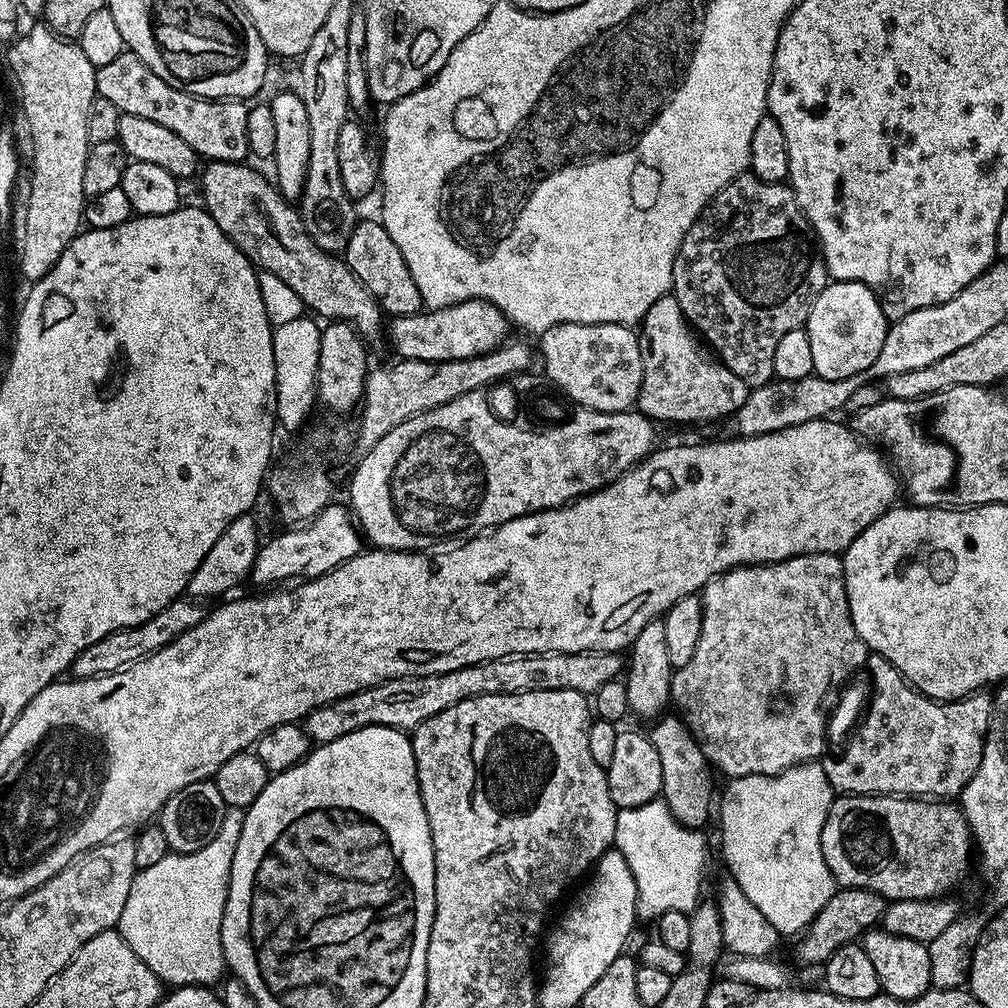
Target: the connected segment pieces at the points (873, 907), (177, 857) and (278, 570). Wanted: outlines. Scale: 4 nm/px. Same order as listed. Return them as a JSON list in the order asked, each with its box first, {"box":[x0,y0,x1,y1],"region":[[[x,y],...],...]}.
[{"box":[795,887,885,964],"region":[[[841,887],[795,941],[797,958],[804,964],[827,964],[829,958],[842,946],[859,941],[864,933],[877,927],[883,919],[885,907],[884,897],[869,888]]]},{"box":[118,808,245,986],"region":[[[228,808],[222,818],[222,830],[214,834],[206,846],[197,852],[181,852],[162,858],[162,862],[137,871],[132,879],[130,894],[126,894],[126,906],[122,906],[122,918],[118,925],[123,938],[154,970],[154,974],[168,986],[216,986],[225,979],[226,965],[222,950],[222,918],[228,897],[228,875],[234,862],[234,850],[242,834],[245,809]]]},{"box":[251,503,362,590],"region":[[[330,503],[311,520],[289,527],[292,528],[289,532],[280,532],[269,540],[267,537],[256,552],[251,583],[260,587],[257,589],[268,590],[273,585],[280,586],[285,582],[317,580],[322,574],[358,555],[362,550],[362,533],[351,511],[341,504]]]}]

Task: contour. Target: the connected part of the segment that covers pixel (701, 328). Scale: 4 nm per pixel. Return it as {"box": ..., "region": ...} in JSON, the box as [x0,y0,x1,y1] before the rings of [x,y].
{"box":[670,174,829,390],"region":[[[745,174],[731,180],[704,207],[702,214],[694,222],[694,226],[690,226],[686,238],[682,238],[680,249],[674,258],[670,292],[671,295],[675,296],[678,306],[682,306],[682,314],[688,319],[689,324],[706,341],[707,347],[731,372],[738,374],[738,378],[742,378],[742,382],[746,382],[749,389],[753,390],[773,381],[776,374],[774,370],[774,350],[778,346],[778,342],[782,342],[782,337],[790,334],[790,330],[804,328],[807,325],[808,315],[818,298],[818,294],[822,294],[822,290],[829,282],[828,268],[824,265],[824,258],[816,239],[816,233],[812,231],[812,224],[806,218],[804,211],[800,209],[795,190],[787,183],[762,182],[762,178]]]}

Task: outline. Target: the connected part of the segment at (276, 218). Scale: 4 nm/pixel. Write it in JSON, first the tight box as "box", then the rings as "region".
{"box":[198,160,386,342],"region":[[[221,160],[203,165],[198,176],[200,196],[204,199],[202,208],[214,218],[216,228],[222,230],[222,234],[226,234],[226,238],[230,238],[230,242],[234,242],[234,246],[238,246],[260,272],[282,278],[282,282],[302,298],[309,313],[325,316],[323,319],[328,322],[345,320],[368,342],[379,332],[381,335],[386,328],[386,316],[370,290],[358,282],[344,259],[322,250],[308,237],[299,211],[285,200],[269,177],[267,180],[250,165],[248,162],[235,164]]]}

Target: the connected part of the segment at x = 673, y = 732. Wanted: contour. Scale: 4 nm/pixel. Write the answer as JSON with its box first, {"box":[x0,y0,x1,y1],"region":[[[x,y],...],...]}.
{"box":[650,714,713,829],"region":[[[664,714],[655,721],[650,729],[652,745],[658,750],[658,763],[662,766],[662,790],[660,796],[668,805],[670,814],[683,828],[703,829],[708,820],[708,811],[713,811],[712,772],[706,754],[702,754],[700,743],[688,729],[679,715]]]}

